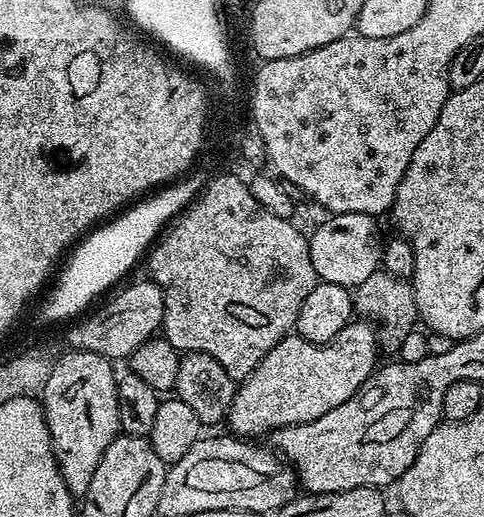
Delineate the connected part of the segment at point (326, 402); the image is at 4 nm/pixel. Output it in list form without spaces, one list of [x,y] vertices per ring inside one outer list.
[[[364,320],[349,322],[342,328],[342,332],[338,332],[333,342],[321,346],[306,341],[295,332],[289,334],[274,344],[274,348],[270,348],[270,352],[266,352],[266,356],[256,365],[254,372],[237,385],[226,419],[227,425],[232,425],[231,433],[244,440],[252,440],[255,439],[255,434],[268,436],[283,426],[306,424],[310,420],[318,420],[318,416],[326,416],[330,408],[346,404],[350,396],[357,394],[364,381],[377,369],[376,350],[378,351],[377,331]]]

